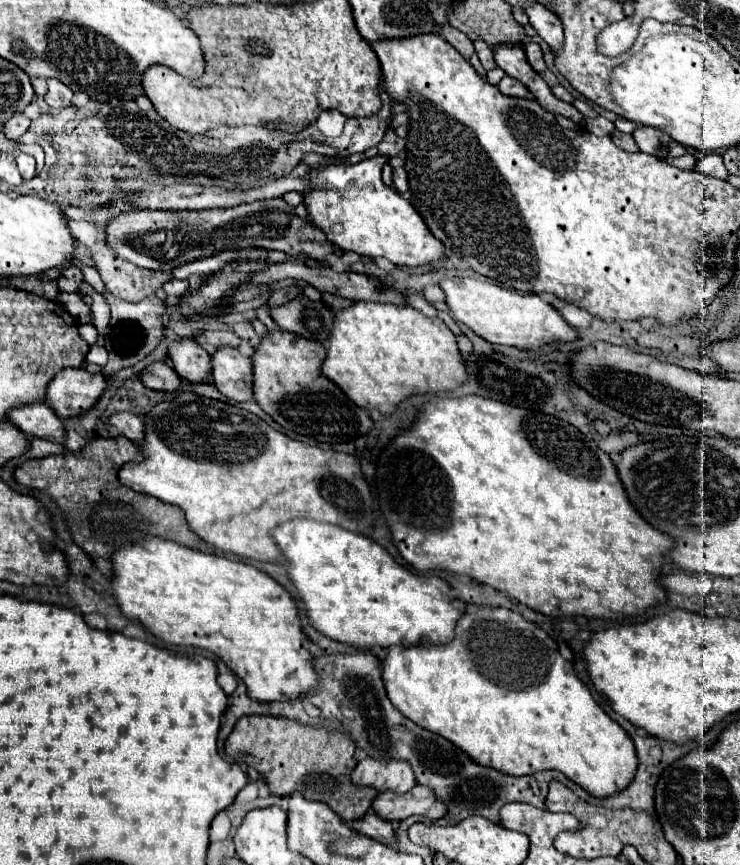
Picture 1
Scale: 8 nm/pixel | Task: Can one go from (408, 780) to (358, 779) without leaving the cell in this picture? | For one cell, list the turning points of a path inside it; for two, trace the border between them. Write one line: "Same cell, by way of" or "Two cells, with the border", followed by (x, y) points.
Same cell, by way of (405, 767), (398, 767), (383, 771), (360, 768)

